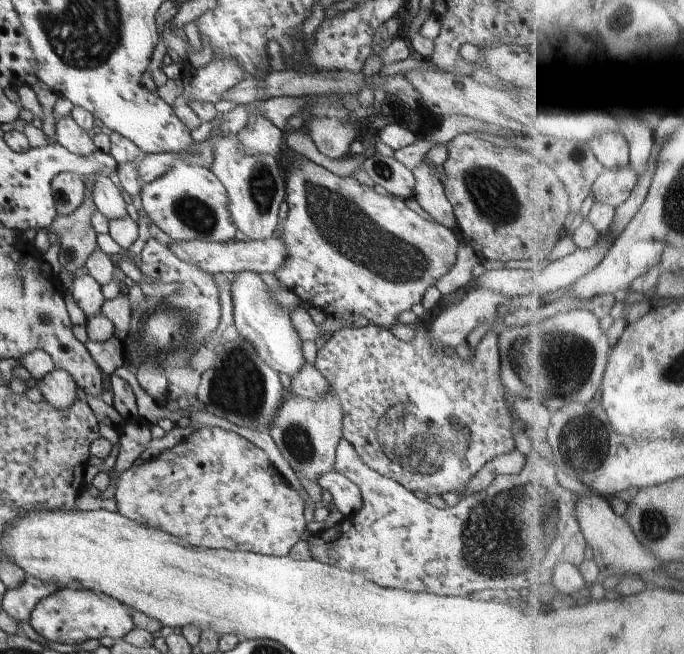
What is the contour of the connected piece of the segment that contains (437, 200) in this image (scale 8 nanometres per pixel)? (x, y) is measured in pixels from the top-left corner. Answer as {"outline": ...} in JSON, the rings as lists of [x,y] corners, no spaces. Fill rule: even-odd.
{"outline":[[[420,163],[412,170],[415,178],[413,197],[432,220],[452,229],[457,226],[454,209],[446,196],[440,178],[434,174],[430,164]]]}

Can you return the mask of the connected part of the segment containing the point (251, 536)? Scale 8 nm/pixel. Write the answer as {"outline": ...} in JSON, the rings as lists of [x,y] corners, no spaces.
{"outline":[[[219,426],[192,430],[171,449],[124,470],[115,483],[114,498],[122,516],[142,526],[183,538],[198,547],[286,557],[307,529],[304,518],[306,502],[273,465],[267,452],[239,434]]]}

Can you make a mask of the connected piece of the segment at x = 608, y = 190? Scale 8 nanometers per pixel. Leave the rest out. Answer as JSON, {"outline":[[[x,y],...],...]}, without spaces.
{"outline":[[[630,162],[630,166],[626,166],[626,168],[618,168],[618,170],[608,168],[594,185],[595,201],[600,200],[600,202],[613,204],[618,208],[632,196],[640,179],[640,172],[636,170],[634,162]]]}

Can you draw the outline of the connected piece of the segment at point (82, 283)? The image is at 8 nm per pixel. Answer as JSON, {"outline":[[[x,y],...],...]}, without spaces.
{"outline":[[[88,272],[77,274],[70,289],[73,299],[82,308],[82,312],[88,320],[101,316],[100,308],[102,308],[105,298],[101,291],[101,285]]]}

